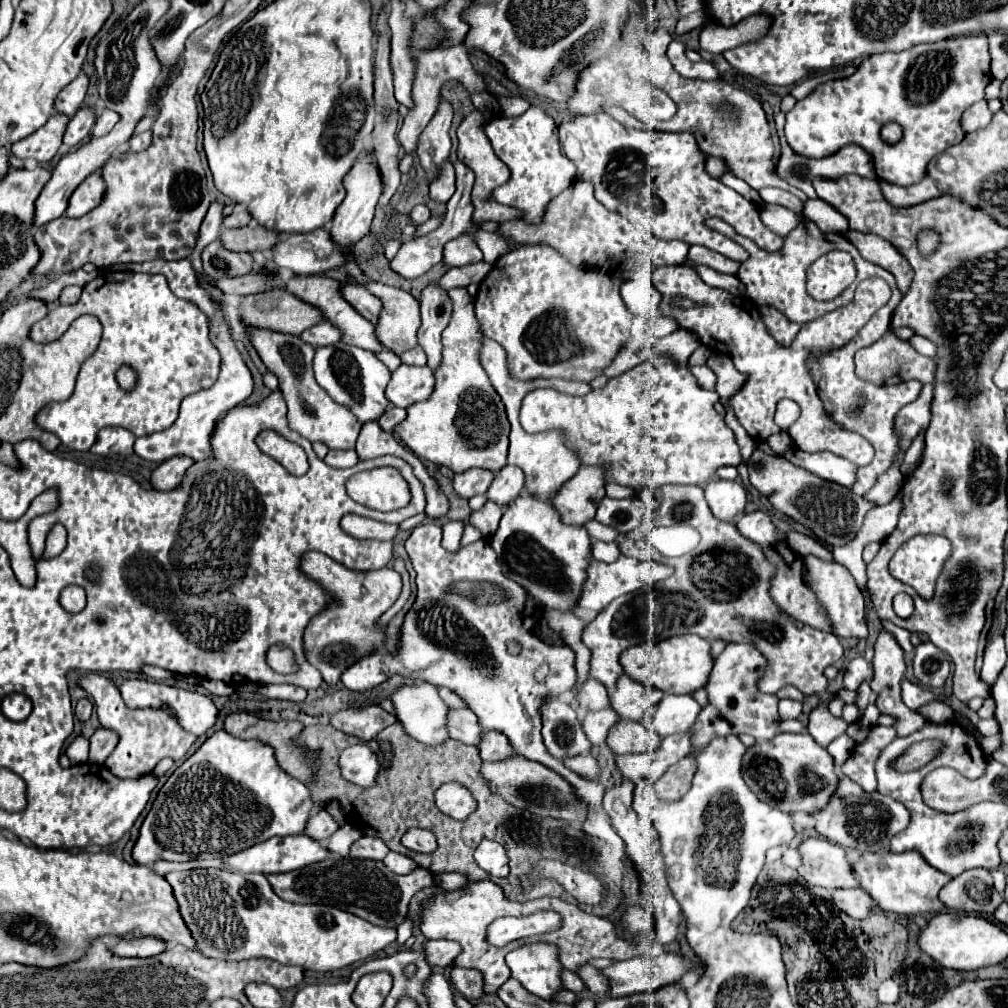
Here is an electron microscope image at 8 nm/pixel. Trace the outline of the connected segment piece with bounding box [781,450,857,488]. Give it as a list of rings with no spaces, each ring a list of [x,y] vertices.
[[[787,450],[785,454],[781,454],[785,460],[789,460],[795,466],[807,468],[813,474],[821,476],[823,480],[829,482],[839,482],[847,488],[851,488],[851,484],[855,482],[855,470],[857,466],[845,458],[839,458],[831,452],[817,452],[817,454],[807,454],[801,450]]]

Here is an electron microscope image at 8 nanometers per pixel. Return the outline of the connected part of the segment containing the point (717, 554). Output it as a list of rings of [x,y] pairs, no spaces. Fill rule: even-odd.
[[[661,486],[655,490],[655,498],[657,508],[649,524],[671,526],[675,522],[685,522],[701,534],[699,546],[679,558],[665,558],[655,548],[647,546],[643,530],[617,536],[615,542],[625,556],[653,558],[673,566],[675,572],[659,582],[659,586],[669,592],[679,592],[685,598],[655,598],[655,586],[647,586],[613,600],[581,634],[583,644],[591,650],[589,676],[613,690],[623,672],[619,654],[625,648],[639,642],[653,644],[675,634],[697,634],[705,640],[759,644],[759,650],[767,658],[767,666],[765,676],[757,680],[757,688],[765,694],[775,694],[781,686],[793,684],[803,694],[817,694],[821,700],[829,700],[831,692],[827,692],[829,682],[823,670],[843,656],[839,638],[831,632],[811,628],[775,606],[767,592],[773,566],[767,564],[757,544],[737,532],[735,524],[721,524],[711,514],[701,486]]]

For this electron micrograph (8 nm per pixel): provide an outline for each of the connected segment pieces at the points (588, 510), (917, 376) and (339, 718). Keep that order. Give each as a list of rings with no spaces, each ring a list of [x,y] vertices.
[[[581,466],[579,472],[563,484],[553,504],[557,504],[557,514],[561,516],[563,524],[585,526],[595,518],[595,510],[603,496],[605,496],[603,472],[593,466]]]
[[[887,330],[887,334],[877,340],[875,344],[861,348],[855,354],[855,372],[861,380],[871,382],[871,384],[897,384],[897,382],[905,382],[905,380],[917,380],[921,384],[925,382],[933,382],[935,378],[935,360],[933,358],[925,358],[921,354],[917,354],[909,342],[899,340],[891,330]]]
[[[361,706],[361,708],[343,708],[331,714],[333,726],[345,734],[357,736],[365,742],[375,740],[377,734],[395,724],[395,716],[381,710],[379,706]]]

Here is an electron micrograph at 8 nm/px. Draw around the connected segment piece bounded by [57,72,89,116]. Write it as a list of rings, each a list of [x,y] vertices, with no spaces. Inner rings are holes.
[[[81,72],[81,76],[77,76],[77,80],[67,84],[61,90],[61,96],[57,96],[57,112],[65,114],[65,116],[73,116],[83,104],[87,84],[89,84],[89,78],[83,72]]]

